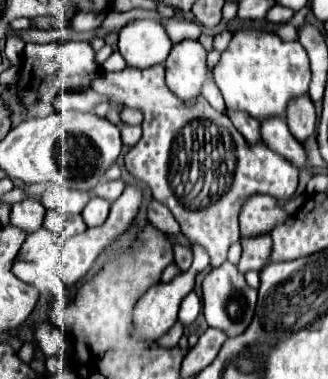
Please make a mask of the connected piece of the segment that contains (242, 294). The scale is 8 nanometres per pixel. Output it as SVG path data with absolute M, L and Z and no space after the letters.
M223 262L219 268L213 268L203 280L203 312L207 324L219 328L227 334L227 338L235 338L247 330L251 324L253 312L257 304L257 290L249 288L243 274L237 272L237 266Z

